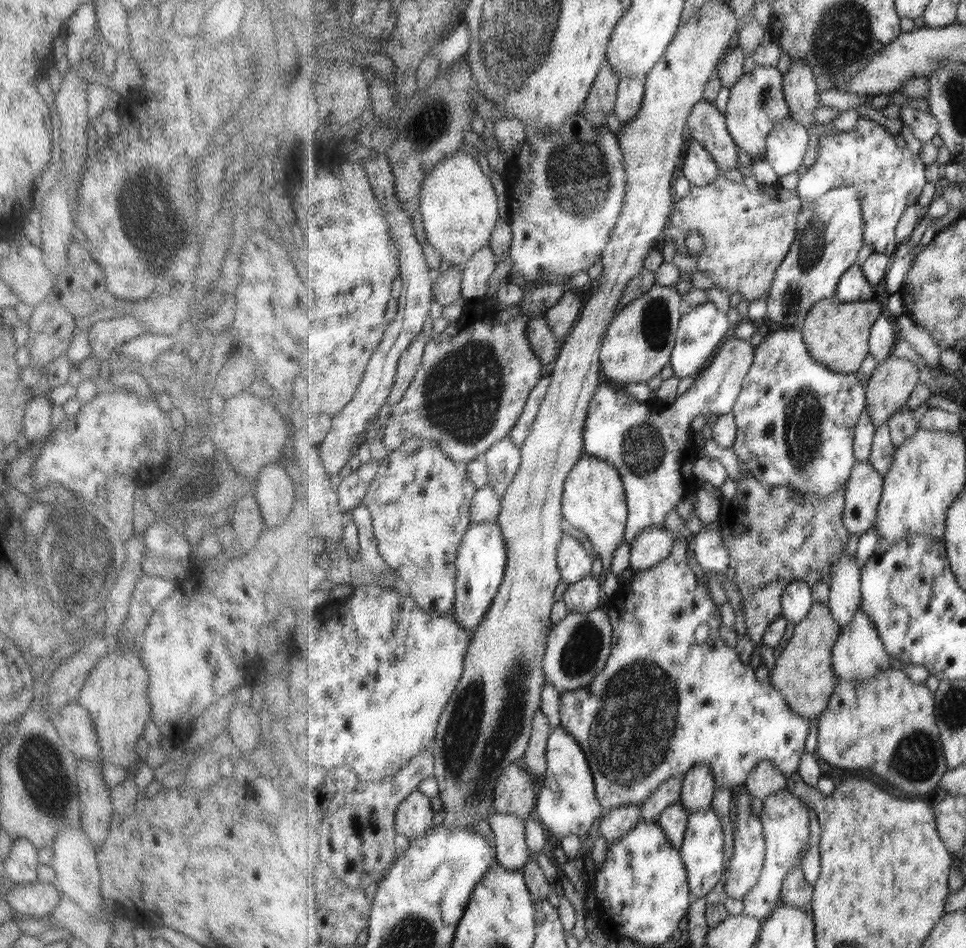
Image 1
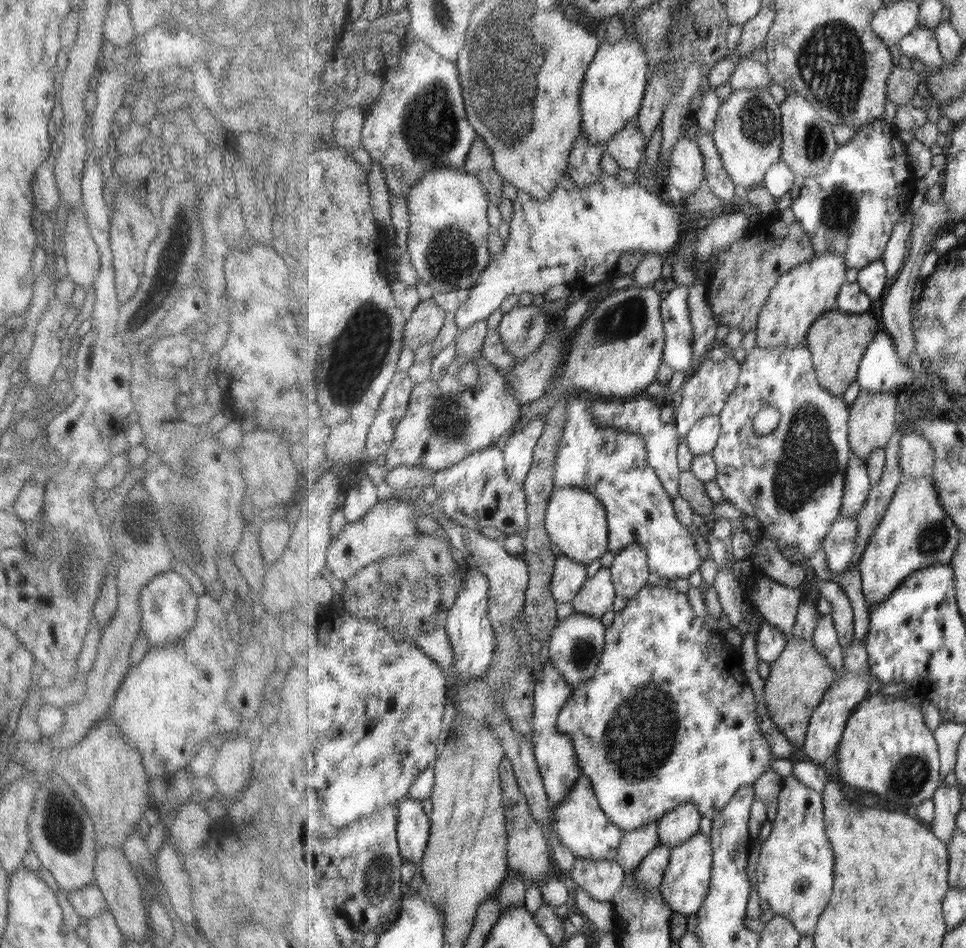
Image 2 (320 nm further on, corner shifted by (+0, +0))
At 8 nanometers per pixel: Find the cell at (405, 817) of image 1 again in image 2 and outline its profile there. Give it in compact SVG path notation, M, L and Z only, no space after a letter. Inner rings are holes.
M405 798L399 802L398 843L404 860L421 865L428 849L432 821L420 801Z

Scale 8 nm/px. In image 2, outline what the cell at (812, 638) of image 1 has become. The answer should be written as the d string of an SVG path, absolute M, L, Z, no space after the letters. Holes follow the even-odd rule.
M792 633L787 634L787 638L786 649L781 653L780 658L771 664L772 669L766 679L763 698L768 708L768 716L771 717L779 731L789 740L789 743L799 748L799 746L804 746L807 740L813 712L821 705L825 694L829 691L829 687L835 681L835 671L831 669L831 664L827 662L820 650L817 650L811 639L796 638Z

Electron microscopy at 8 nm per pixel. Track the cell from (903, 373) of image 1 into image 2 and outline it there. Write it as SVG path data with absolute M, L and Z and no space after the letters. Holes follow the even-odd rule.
M860 390L857 398L850 408L848 437L852 452L867 462L872 452L879 447L886 447L893 438L898 428L900 418L897 410L896 391L892 392L869 392Z

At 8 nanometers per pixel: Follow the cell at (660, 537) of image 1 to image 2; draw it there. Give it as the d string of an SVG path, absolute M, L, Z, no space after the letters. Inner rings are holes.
M639 545L628 546L615 555L610 566L616 594L627 600L640 593L651 576L648 551Z

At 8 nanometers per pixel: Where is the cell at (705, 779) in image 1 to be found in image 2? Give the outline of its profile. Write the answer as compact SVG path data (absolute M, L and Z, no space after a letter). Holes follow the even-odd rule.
M693 802L683 803L669 811L658 822L660 844L673 849L687 842L701 832L701 817L699 807Z

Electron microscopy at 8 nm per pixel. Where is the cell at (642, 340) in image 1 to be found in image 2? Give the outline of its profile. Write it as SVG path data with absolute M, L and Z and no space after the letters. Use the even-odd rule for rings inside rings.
M627 287L626 289L609 289L609 295L603 300L593 301L594 306L583 320L579 333L574 336L574 341L568 355L565 356L562 366L562 377L559 384L574 386L577 391L584 391L589 395L605 398L627 400L638 398L651 384L656 382L660 366L664 362L665 328L661 315L660 287Z

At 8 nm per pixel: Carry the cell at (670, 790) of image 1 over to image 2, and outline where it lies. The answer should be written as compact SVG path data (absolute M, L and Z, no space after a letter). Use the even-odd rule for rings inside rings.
M654 820L643 828L624 834L616 859L626 873L638 868L644 858L660 845L658 822L659 820Z

